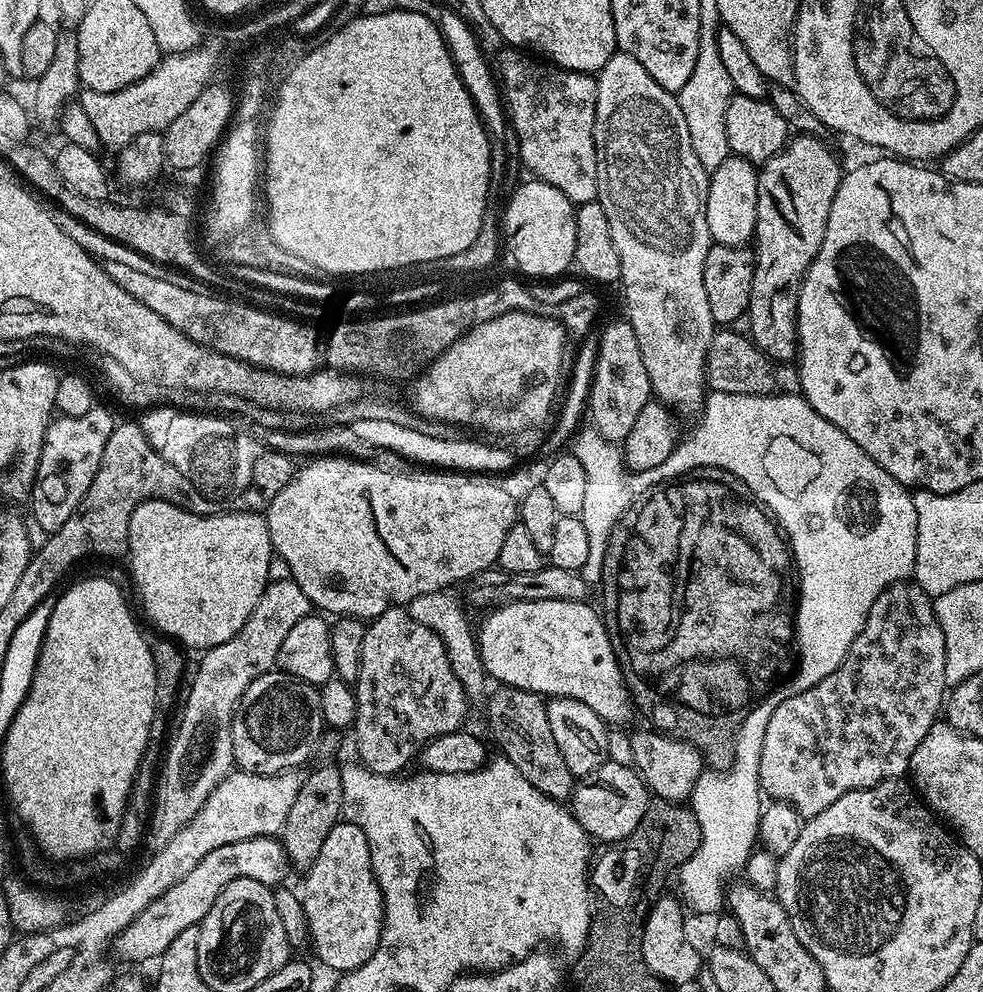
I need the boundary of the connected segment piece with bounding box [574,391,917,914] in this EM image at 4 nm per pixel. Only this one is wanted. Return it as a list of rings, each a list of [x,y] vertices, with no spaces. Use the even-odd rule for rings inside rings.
[[[709,391],[698,419],[700,421],[697,422],[696,429],[693,430],[692,434],[686,440],[681,439],[677,443],[676,449],[672,451],[670,458],[666,458],[666,462],[662,462],[662,466],[654,466],[641,472],[629,470],[624,465],[623,451],[617,445],[603,440],[597,434],[595,428],[591,426],[577,431],[574,437],[574,445],[576,444],[574,455],[578,458],[578,462],[582,462],[582,470],[586,474],[586,502],[582,502],[582,510],[580,511],[579,517],[580,521],[586,526],[587,536],[590,537],[590,554],[586,558],[586,566],[580,568],[579,574],[590,586],[599,585],[604,579],[604,555],[608,549],[608,538],[612,535],[612,529],[623,518],[629,506],[635,504],[637,499],[643,497],[649,490],[655,489],[665,482],[672,482],[677,478],[683,478],[696,468],[721,468],[738,477],[748,487],[748,491],[752,493],[753,497],[779,522],[787,541],[790,543],[790,551],[794,557],[794,564],[798,571],[798,607],[796,609],[794,638],[798,647],[798,656],[800,652],[800,670],[794,673],[788,681],[785,679],[779,686],[773,687],[763,700],[756,701],[751,708],[745,711],[742,726],[736,732],[734,762],[725,772],[705,770],[698,778],[698,782],[694,786],[690,797],[690,807],[698,818],[698,826],[700,827],[700,845],[698,846],[698,850],[694,850],[694,854],[688,861],[681,864],[678,869],[680,888],[684,891],[685,897],[683,896],[683,899],[686,901],[686,904],[686,899],[688,899],[688,904],[694,911],[712,912],[711,914],[716,914],[726,904],[726,885],[724,886],[724,883],[736,871],[739,873],[745,867],[747,860],[758,844],[760,813],[762,811],[762,803],[760,804],[760,800],[762,801],[762,793],[760,791],[760,763],[762,762],[762,741],[766,739],[766,726],[770,723],[770,718],[774,715],[776,707],[782,702],[786,702],[786,698],[794,698],[794,694],[802,694],[802,690],[810,690],[810,686],[818,686],[818,682],[822,682],[822,678],[834,674],[834,670],[838,670],[838,666],[842,666],[842,662],[846,658],[846,654],[850,650],[854,638],[858,638],[858,634],[864,631],[864,623],[866,622],[870,608],[877,601],[882,590],[889,588],[892,584],[903,583],[913,575],[916,569],[917,558],[917,510],[914,509],[914,502],[912,501],[909,489],[897,482],[890,474],[886,474],[886,470],[882,470],[882,466],[878,466],[878,462],[874,462],[874,458],[870,458],[870,454],[866,454],[866,450],[862,450],[862,446],[858,446],[858,442],[854,442],[854,438],[842,434],[842,430],[838,430],[838,426],[834,426],[834,422],[826,422],[826,418],[822,418],[822,414],[818,414],[818,410],[814,410],[814,406],[810,406],[810,402],[806,402],[803,395],[773,394],[770,396],[751,396],[750,394],[726,394],[725,392]]]

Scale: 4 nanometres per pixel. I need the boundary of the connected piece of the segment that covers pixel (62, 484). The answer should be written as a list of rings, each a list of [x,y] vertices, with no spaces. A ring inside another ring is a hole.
[[[94,406],[81,416],[57,415],[48,425],[30,497],[30,516],[37,519],[49,534],[59,530],[74,514],[74,510],[78,510],[86,490],[90,490],[94,482],[94,474],[98,474],[102,450],[106,450],[106,442],[116,425],[117,421],[112,420],[111,414],[100,406]]]

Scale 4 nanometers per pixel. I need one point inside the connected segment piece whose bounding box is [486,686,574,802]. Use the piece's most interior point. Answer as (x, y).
(518, 719)

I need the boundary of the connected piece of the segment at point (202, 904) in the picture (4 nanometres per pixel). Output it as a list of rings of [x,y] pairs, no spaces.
[[[264,836],[246,838],[244,841],[230,842],[228,845],[220,846],[216,850],[207,853],[182,882],[174,882],[162,898],[154,898],[126,930],[117,934],[114,941],[115,959],[129,960],[132,964],[140,964],[143,960],[155,961],[182,934],[182,930],[194,928],[199,925],[201,920],[206,918],[210,906],[238,878],[250,878],[254,882],[262,882],[269,886],[280,886],[285,883],[284,880],[290,873],[288,855],[284,845],[280,843],[276,836]]]

